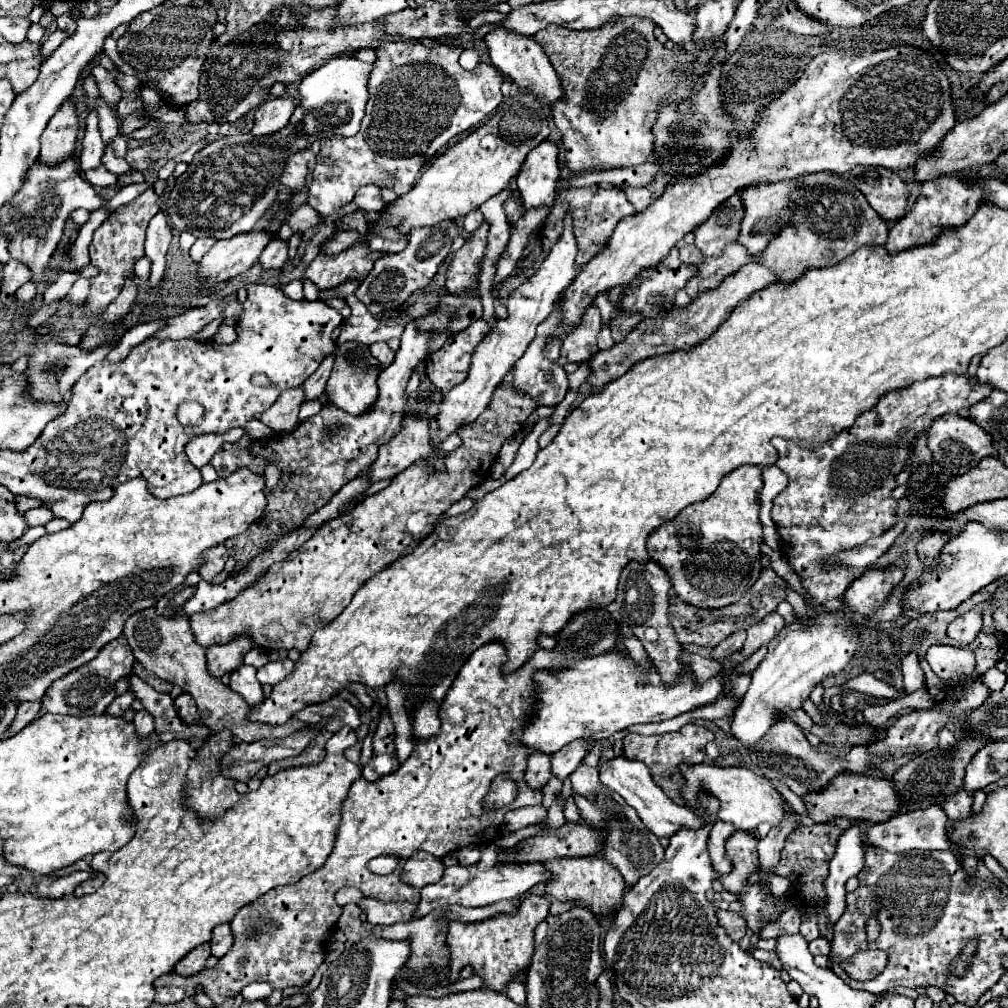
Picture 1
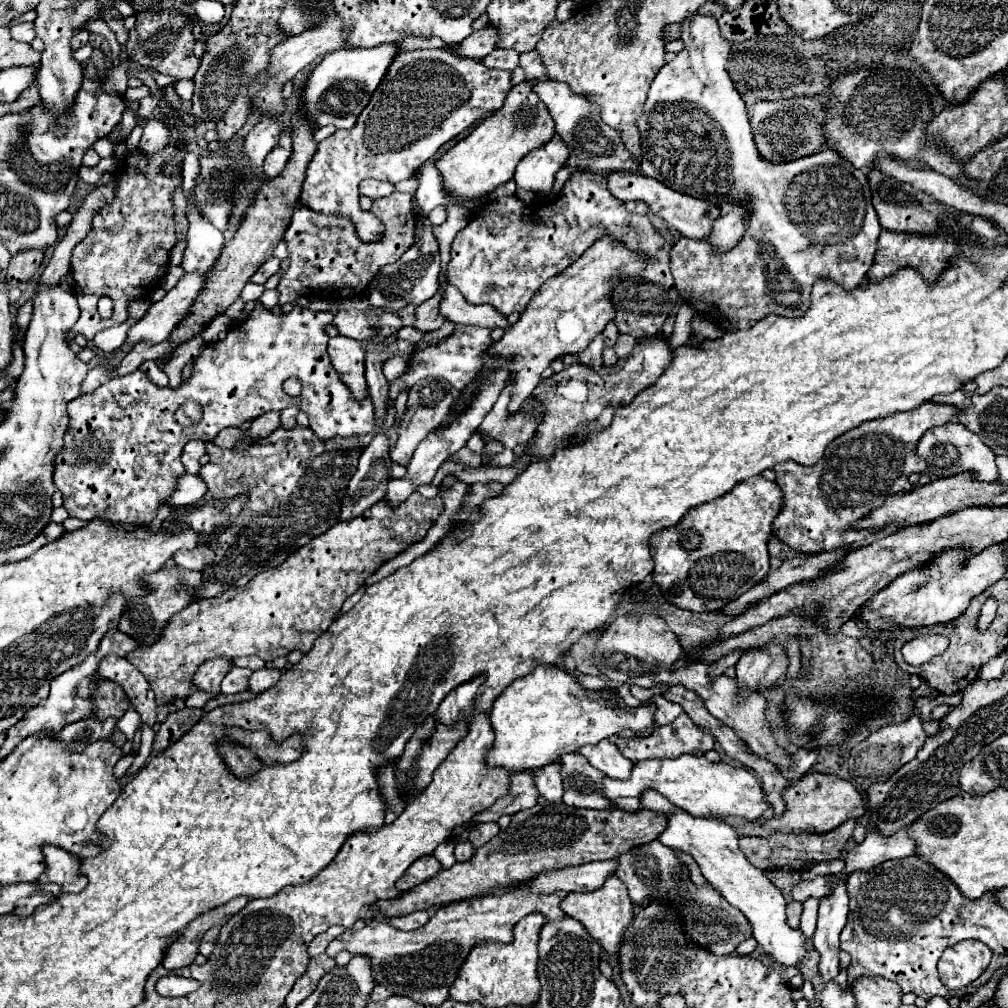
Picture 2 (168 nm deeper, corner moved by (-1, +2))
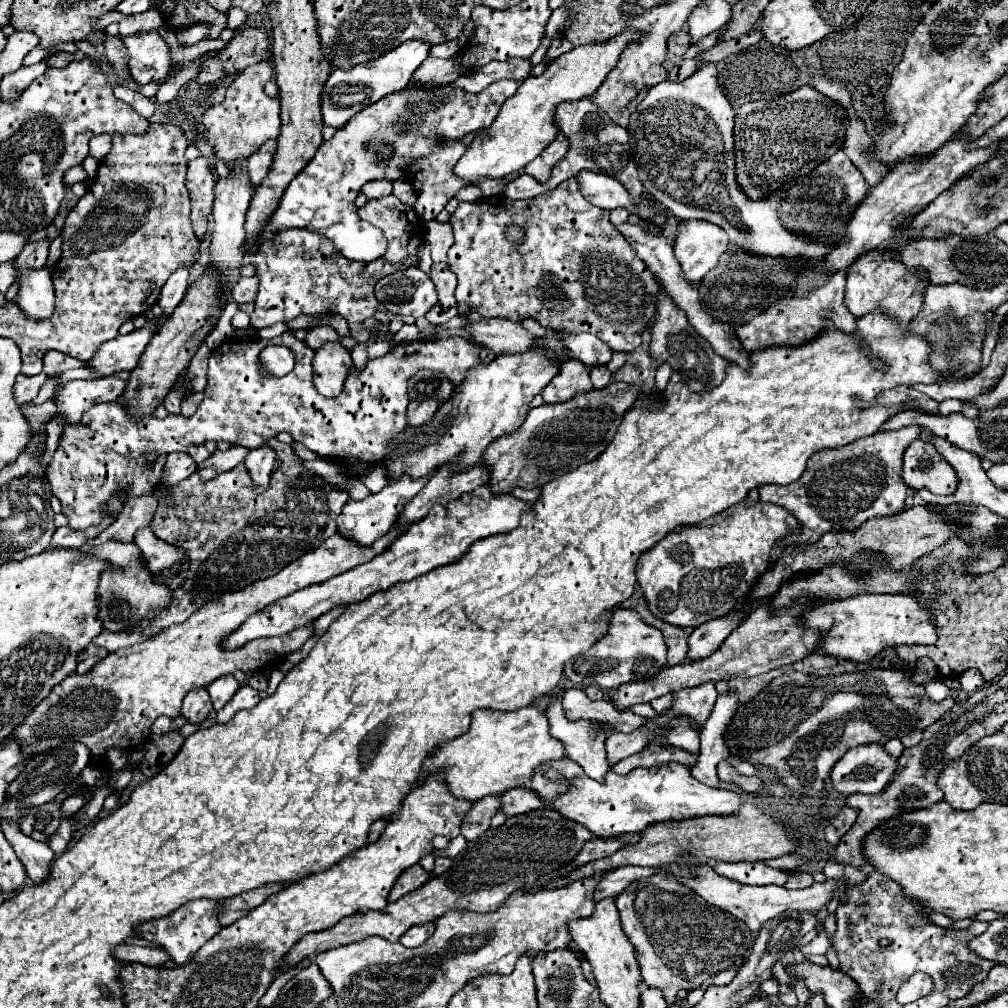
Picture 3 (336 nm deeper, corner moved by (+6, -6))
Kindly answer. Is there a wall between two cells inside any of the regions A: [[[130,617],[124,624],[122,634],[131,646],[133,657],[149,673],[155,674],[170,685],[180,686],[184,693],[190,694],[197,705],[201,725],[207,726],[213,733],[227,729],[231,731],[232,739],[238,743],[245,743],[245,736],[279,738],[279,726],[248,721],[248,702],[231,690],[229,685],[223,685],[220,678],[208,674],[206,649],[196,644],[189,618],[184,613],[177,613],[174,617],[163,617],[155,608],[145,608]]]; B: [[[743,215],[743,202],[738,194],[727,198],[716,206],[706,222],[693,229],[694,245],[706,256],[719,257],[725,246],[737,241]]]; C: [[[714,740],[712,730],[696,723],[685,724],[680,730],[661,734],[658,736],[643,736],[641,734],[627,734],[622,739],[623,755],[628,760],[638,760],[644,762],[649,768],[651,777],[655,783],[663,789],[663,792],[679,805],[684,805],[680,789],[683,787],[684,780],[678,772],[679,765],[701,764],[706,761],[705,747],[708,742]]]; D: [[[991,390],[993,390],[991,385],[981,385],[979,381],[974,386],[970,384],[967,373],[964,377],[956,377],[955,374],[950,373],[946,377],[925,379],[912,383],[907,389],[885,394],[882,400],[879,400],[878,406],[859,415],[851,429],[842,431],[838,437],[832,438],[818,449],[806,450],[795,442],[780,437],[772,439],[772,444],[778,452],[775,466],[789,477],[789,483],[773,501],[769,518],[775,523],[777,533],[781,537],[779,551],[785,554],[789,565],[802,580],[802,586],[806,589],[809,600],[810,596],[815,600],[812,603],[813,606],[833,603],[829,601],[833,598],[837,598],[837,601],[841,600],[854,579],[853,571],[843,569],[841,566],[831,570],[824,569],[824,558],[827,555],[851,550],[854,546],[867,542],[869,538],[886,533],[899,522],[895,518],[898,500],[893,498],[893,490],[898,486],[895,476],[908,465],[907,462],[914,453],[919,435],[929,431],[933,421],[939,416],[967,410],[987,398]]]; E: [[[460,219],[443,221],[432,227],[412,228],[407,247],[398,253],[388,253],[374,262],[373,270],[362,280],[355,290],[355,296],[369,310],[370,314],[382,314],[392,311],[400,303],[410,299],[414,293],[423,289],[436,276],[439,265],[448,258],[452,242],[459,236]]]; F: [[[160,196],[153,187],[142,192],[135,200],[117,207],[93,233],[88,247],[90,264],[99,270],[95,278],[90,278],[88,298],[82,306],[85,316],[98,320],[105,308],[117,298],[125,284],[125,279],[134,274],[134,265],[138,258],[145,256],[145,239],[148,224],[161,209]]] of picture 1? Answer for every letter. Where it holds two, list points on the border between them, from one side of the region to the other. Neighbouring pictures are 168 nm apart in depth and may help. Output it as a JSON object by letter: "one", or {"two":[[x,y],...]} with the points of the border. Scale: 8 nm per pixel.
{"A":"one","B":"one","C":"one","D":"one","E":"one","F":"one"}

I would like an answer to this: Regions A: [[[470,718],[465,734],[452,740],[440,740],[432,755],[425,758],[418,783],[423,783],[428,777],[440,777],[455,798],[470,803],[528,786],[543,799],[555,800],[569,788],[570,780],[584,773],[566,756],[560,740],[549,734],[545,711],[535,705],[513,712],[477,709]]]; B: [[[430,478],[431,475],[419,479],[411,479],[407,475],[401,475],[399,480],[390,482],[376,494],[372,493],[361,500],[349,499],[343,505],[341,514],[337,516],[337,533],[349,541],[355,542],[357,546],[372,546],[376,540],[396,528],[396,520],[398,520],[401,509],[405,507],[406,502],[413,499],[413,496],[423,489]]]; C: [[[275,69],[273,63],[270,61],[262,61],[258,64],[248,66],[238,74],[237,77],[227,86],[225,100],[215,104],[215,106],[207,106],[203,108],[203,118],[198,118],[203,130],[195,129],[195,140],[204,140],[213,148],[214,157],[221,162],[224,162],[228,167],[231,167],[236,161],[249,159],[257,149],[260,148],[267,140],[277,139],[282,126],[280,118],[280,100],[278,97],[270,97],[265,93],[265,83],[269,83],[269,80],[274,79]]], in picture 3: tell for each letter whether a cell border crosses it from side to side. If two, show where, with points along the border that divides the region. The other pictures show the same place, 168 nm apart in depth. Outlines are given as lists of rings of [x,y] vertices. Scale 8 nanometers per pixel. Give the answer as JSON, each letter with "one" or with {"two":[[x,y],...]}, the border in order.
{"A":{"two":[[565,755],[558,759],[549,759],[541,763],[532,772],[529,785]]},"B":"one","C":"one"}

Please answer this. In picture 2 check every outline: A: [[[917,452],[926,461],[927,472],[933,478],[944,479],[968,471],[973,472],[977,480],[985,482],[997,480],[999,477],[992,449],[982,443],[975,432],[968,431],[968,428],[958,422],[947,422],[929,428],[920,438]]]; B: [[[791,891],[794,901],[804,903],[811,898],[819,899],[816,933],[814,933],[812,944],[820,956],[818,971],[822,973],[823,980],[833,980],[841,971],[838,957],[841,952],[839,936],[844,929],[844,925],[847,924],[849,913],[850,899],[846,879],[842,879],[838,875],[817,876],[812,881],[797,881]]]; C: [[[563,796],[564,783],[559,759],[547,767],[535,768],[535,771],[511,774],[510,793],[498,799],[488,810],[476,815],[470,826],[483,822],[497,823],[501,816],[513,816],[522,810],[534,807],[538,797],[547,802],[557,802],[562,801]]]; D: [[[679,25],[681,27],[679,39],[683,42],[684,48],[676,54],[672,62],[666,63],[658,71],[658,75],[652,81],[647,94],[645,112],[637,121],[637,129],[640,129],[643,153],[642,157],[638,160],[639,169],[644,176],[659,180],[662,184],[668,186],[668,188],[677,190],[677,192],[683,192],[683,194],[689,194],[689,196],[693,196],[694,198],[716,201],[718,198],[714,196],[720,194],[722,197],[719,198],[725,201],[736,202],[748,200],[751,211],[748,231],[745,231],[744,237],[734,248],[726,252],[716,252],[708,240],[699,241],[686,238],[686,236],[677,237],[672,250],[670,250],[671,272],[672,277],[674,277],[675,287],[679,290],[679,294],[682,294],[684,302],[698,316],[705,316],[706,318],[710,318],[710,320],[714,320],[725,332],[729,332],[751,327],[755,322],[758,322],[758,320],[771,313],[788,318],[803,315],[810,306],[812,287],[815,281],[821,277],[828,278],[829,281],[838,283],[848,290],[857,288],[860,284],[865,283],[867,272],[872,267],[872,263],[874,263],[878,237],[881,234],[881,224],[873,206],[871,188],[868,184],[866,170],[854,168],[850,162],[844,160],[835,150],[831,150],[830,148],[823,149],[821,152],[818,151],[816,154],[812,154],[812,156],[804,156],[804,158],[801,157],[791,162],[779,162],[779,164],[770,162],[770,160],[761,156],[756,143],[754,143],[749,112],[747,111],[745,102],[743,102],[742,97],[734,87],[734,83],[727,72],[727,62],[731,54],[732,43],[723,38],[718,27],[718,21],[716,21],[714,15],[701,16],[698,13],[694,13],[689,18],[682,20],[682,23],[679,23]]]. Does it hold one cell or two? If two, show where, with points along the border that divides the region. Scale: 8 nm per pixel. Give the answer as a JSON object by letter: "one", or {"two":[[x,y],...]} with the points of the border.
{"A":"one","B":{"two":[[829,877],[828,888],[830,891],[819,899]]},"C":{"two":[[531,771],[532,781],[536,786],[539,796]]},"D":"one"}

